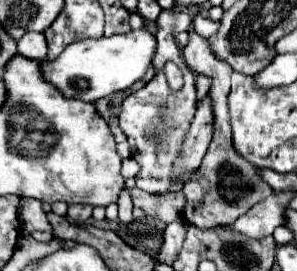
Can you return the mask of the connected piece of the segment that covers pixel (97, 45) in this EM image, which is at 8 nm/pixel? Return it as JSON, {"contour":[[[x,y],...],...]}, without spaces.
{"contour":[[[132,30],[128,34],[100,38],[100,40],[80,40],[70,44],[58,58],[40,64],[42,78],[56,86],[64,98],[78,98],[84,102],[94,102],[112,92],[130,88],[136,80],[144,76],[148,64],[152,64],[156,48],[156,38],[148,30]]]}

